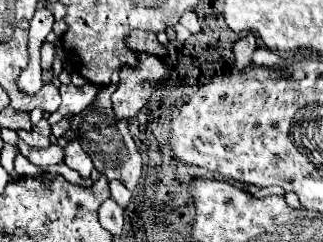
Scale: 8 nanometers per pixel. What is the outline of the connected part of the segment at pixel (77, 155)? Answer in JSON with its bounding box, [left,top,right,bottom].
[65,139,93,177]

